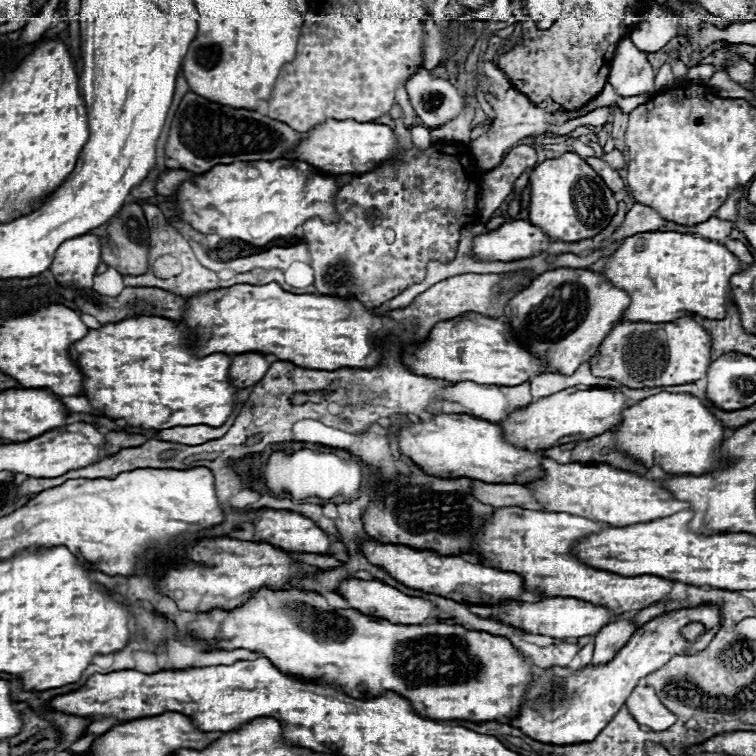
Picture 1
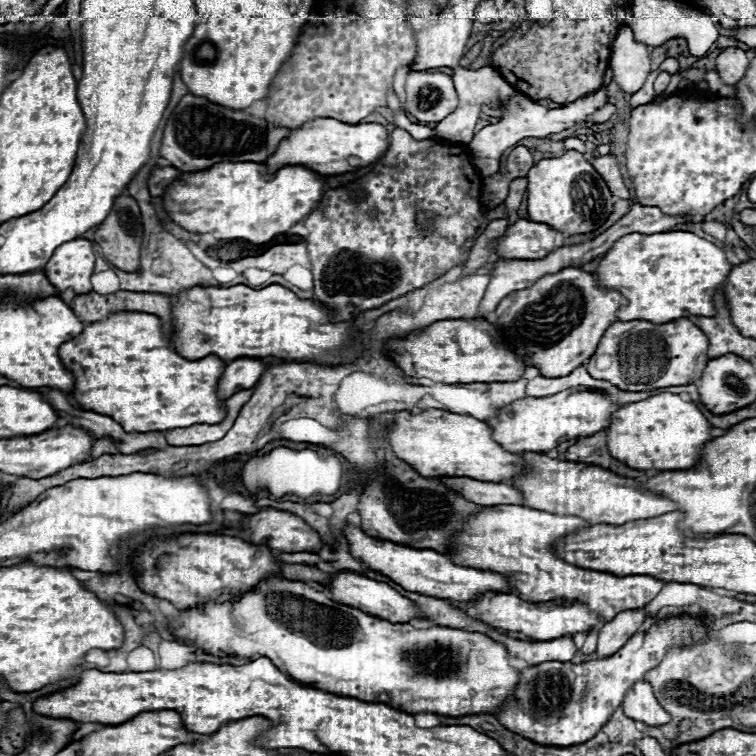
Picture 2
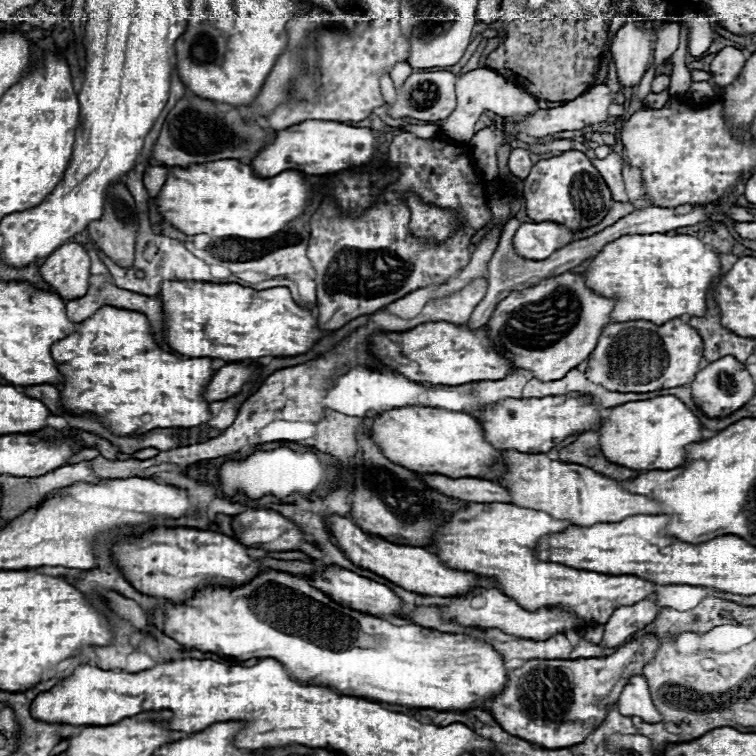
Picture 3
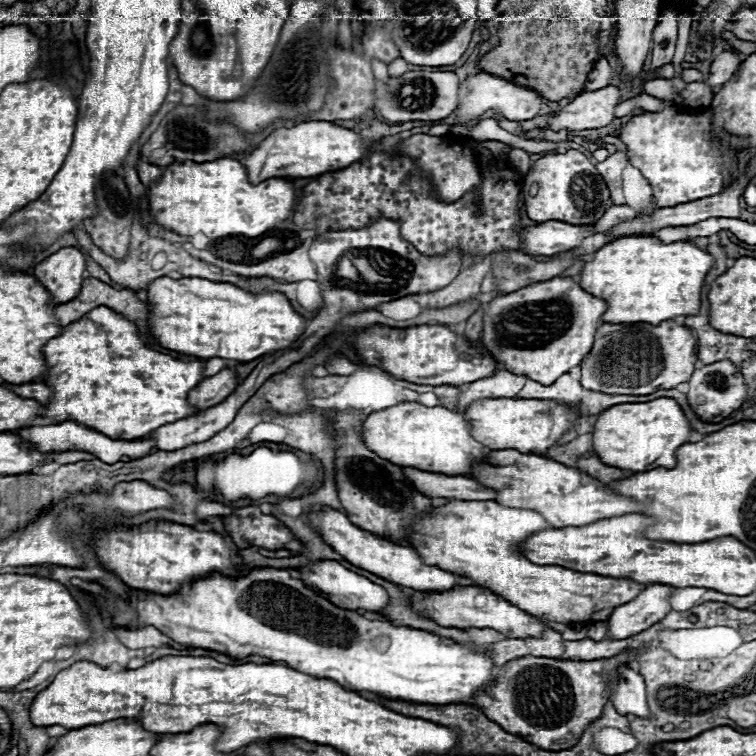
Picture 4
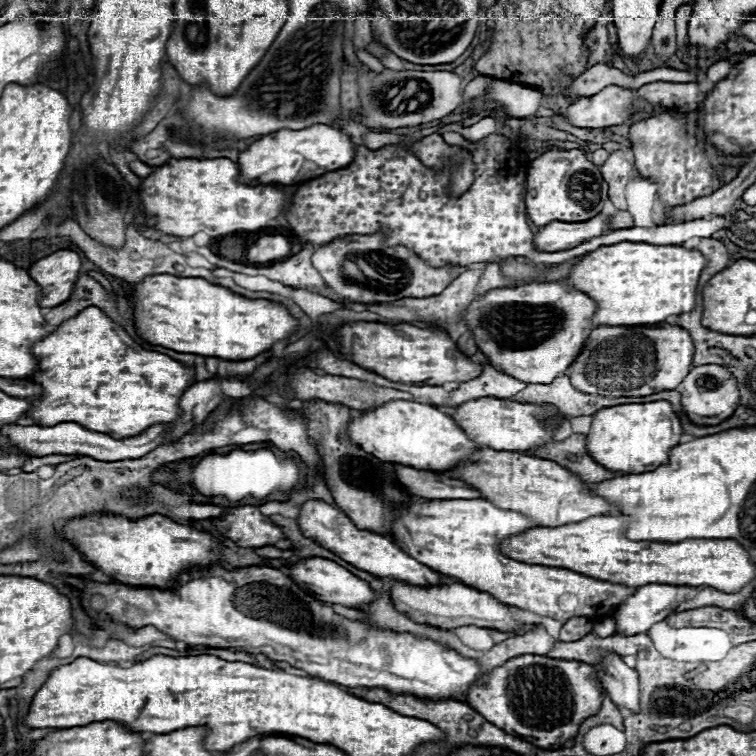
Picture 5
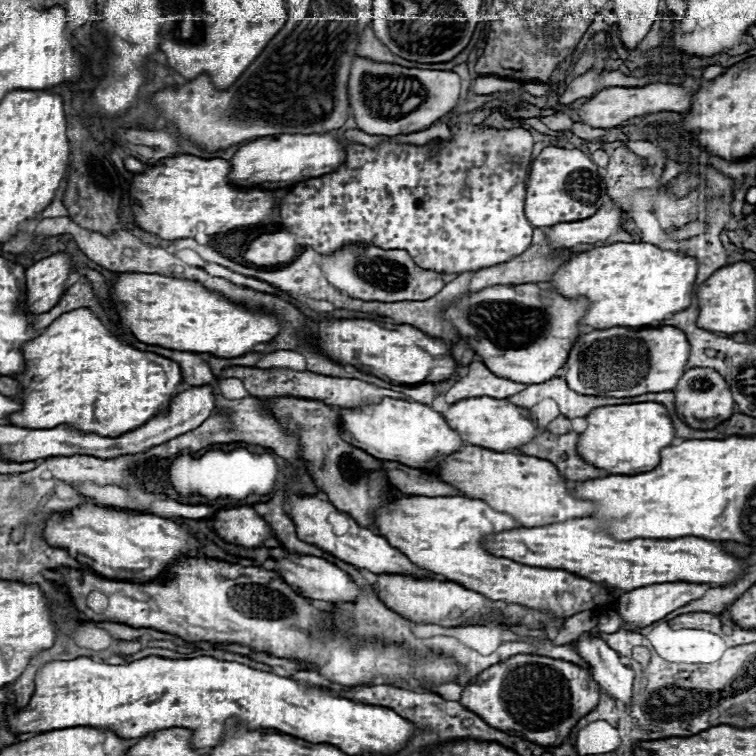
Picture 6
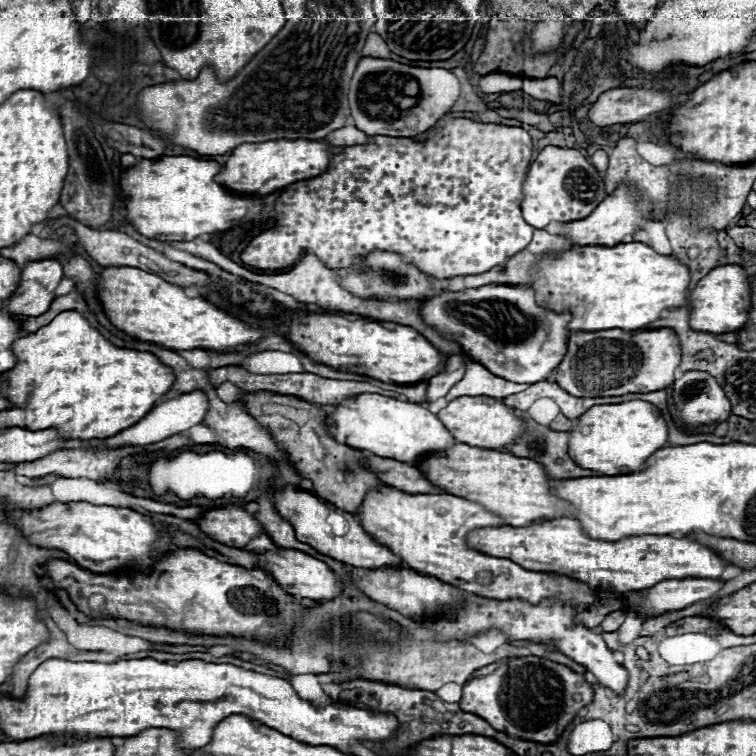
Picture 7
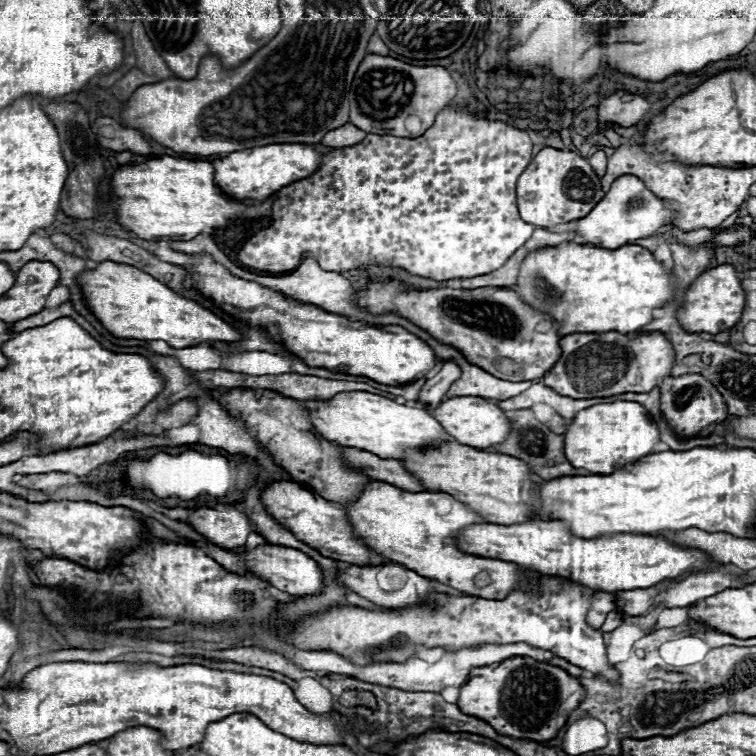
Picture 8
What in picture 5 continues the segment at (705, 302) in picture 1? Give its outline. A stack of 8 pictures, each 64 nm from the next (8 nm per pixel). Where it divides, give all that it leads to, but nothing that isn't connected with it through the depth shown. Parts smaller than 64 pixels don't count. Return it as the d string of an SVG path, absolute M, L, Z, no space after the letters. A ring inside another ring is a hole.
M618 242L600 246L576 262L562 280L570 290L588 294L596 302L594 326L658 324L672 314L694 310L696 286L704 256L680 246L654 246L646 242Z

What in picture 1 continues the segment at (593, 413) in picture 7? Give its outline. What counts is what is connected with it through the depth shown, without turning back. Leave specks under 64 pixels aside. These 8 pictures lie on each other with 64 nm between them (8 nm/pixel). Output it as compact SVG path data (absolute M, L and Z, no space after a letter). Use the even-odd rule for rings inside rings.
M660 392L622 410L622 422L612 430L614 448L646 468L658 466L668 474L706 474L722 466L716 448L724 440L724 426L690 394Z

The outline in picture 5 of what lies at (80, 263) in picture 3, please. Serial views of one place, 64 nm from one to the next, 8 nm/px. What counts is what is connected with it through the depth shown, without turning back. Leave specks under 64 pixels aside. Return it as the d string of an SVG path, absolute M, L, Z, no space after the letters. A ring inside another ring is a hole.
M58 250L38 262L28 270L30 278L42 288L40 308L54 308L68 300L80 270L80 256L72 250Z

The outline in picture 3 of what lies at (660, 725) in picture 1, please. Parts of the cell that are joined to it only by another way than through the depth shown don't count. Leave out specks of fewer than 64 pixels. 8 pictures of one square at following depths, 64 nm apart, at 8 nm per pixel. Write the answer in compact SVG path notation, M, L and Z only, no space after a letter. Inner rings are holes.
M632 676L628 686L624 686L616 708L620 710L620 714L624 716L638 716L644 722L662 722L660 712L654 708L650 692L648 692L648 684L644 680L644 676Z

